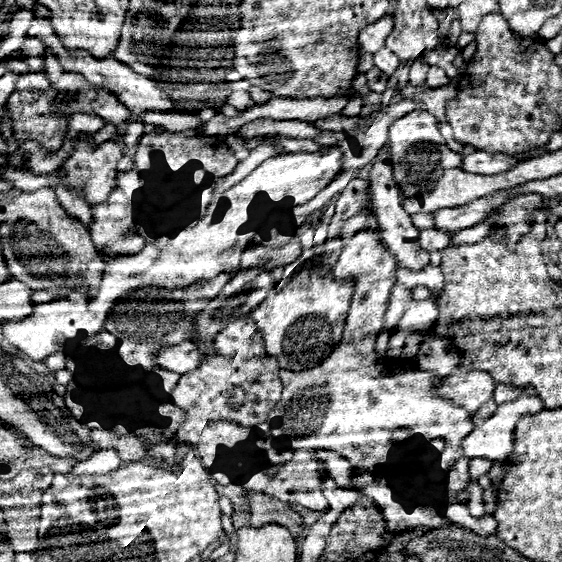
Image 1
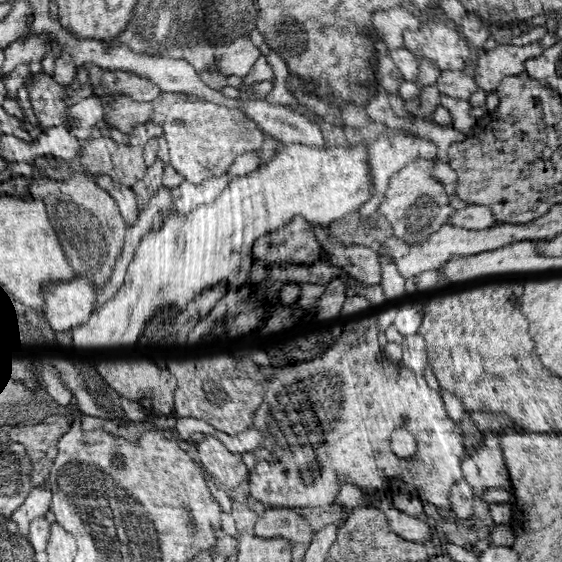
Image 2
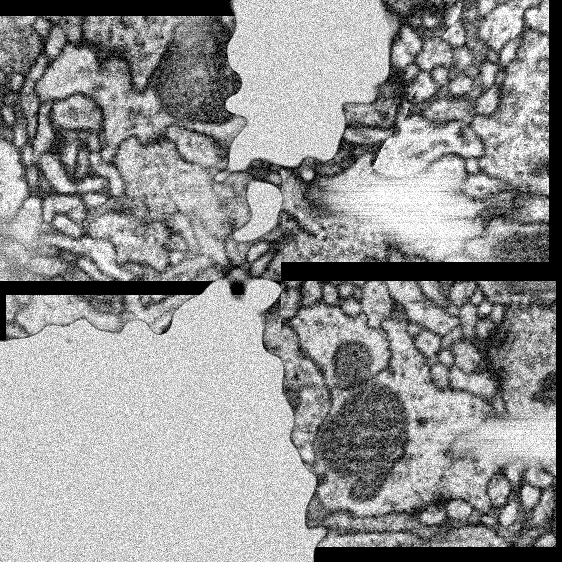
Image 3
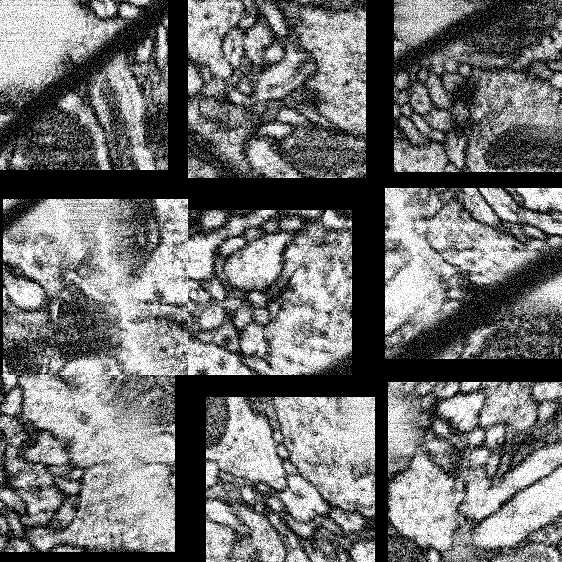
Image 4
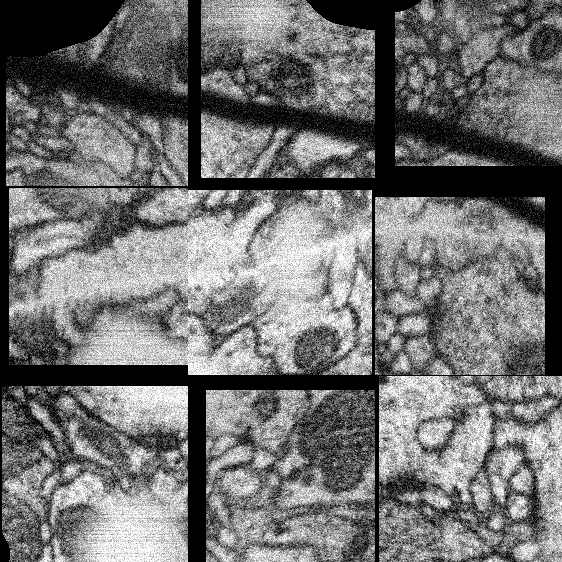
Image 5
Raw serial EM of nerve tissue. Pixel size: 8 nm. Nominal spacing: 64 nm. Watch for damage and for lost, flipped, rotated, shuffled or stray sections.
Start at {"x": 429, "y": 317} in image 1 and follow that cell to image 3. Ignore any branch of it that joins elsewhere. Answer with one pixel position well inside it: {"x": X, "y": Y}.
{"x": 483, "y": 384}

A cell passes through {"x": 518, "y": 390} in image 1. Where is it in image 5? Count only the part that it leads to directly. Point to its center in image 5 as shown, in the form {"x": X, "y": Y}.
{"x": 521, "y": 411}

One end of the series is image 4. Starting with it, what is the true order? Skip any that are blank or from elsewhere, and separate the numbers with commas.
4, 3, 5, 2, 1

